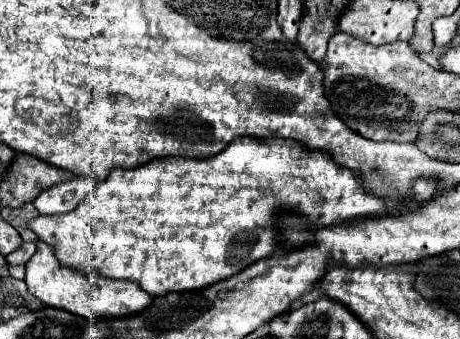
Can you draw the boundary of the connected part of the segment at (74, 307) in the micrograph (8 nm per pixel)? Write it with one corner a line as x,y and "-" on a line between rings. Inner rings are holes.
37,242
37,246
39,246
37,254
27,262
25,284
27,284
27,290
35,298
39,298
45,306
67,310
71,314
85,316
89,320
135,316
135,314
141,314
145,308
151,306
153,298
147,292
139,290
139,286
135,286
133,282
97,278
95,286
87,286
87,284
91,284
87,274
85,276
75,274
73,270
67,270
65,266
59,266
55,254
51,254
51,246
43,246
41,242

